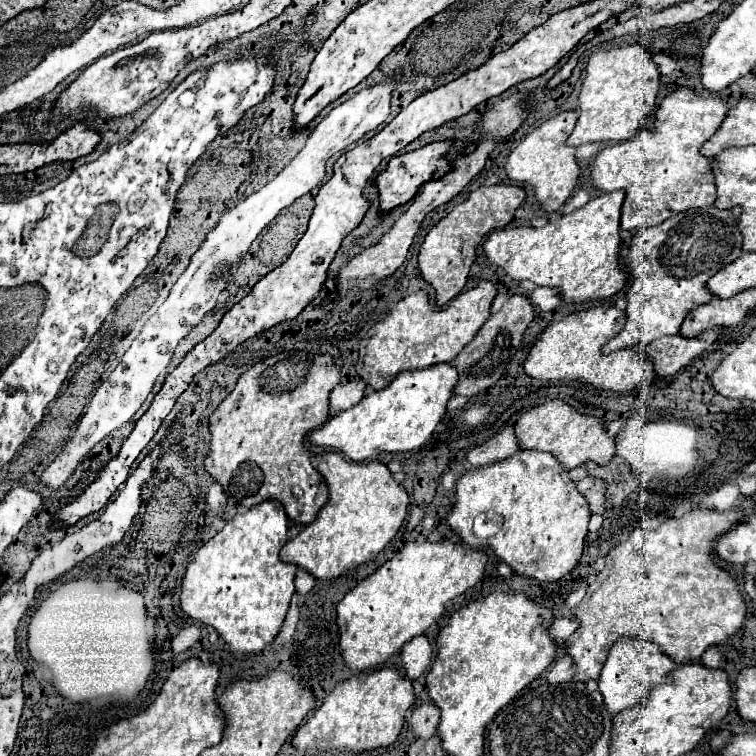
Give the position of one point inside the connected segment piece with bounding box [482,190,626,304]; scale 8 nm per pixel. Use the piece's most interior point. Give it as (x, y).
(577, 254)

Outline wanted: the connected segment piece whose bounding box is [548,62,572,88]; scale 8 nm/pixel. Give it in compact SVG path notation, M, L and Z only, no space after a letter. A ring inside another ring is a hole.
M566 62L554 76L552 76L552 80L548 82L548 88L554 88L554 86L558 86L558 84L562 84L564 80L568 80L570 78L570 74L572 74L572 64L570 62Z

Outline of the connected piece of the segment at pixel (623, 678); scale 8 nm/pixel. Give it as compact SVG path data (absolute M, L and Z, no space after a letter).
M640 638L618 640L610 650L598 680L598 690L604 692L606 710L610 710L610 714L618 714L626 708L638 706L638 702L642 702L642 698L646 698L646 694L650 694L654 686L670 682L670 672L674 668L676 664L666 654L662 654L662 650L654 642Z

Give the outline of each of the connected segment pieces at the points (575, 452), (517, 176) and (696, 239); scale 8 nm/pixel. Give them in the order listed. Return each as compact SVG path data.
M550 400L542 406L532 408L530 412L522 414L514 426L516 440L520 450L540 450L550 452L558 458L564 470L572 470L582 466L584 462L592 460L598 466L606 466L614 458L614 438L608 438L604 424L598 418L584 416L570 408L562 400Z
M560 112L558 116L544 122L540 128L526 134L522 142L506 158L506 176L518 182L520 186L526 186L526 184L532 186L542 214L556 212L570 198L578 182L580 168L574 158L576 148L566 146L566 138L574 130L576 118L578 118L578 112Z
M714 206L706 210L686 210L682 214L670 216L666 222L658 226L644 228L636 234L628 256L624 258L624 266L630 270L630 286L626 290L626 326L624 330L602 346L602 354L610 354L622 348L630 348L636 344L650 344L662 336L678 334L684 318L694 310L698 304L710 302L712 294L708 294L706 280L716 274L726 264L734 262L742 254L742 236L734 224L734 218L740 214L738 208L734 210L716 210Z

